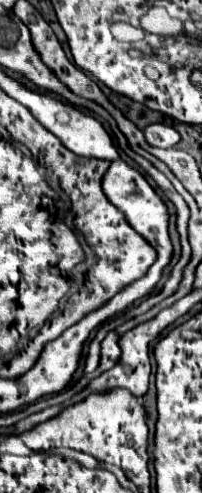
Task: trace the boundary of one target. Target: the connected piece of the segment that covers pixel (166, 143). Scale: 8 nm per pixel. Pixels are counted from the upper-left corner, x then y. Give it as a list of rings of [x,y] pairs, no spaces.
[[[154,123],[148,125],[144,131],[144,139],[150,147],[160,147],[160,149],[170,149],[180,141],[180,133],[176,129],[172,129],[170,125],[164,123]]]

